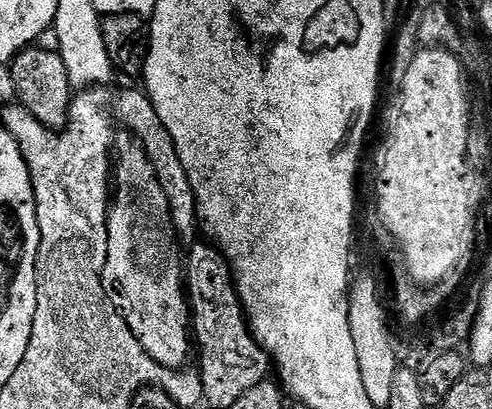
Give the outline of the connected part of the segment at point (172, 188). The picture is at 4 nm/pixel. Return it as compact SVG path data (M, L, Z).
M142 89L127 90L116 100L115 114L119 117L121 125L128 126L135 133L134 141L142 146L144 153L147 154L147 159L150 160L155 175L159 178L159 184L167 197L167 204L171 209L171 222L175 226L176 235L180 239L191 237L194 239L195 230L197 234L195 193L191 190L191 182L188 181L187 173L177 156L173 140L167 129L161 124L150 98Z

